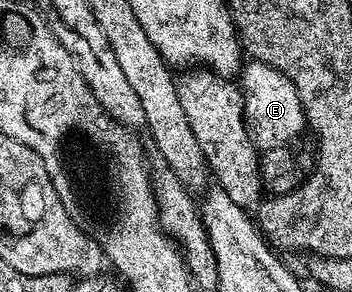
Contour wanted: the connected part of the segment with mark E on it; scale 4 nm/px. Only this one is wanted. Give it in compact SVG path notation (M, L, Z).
M250 60L239 74L239 84L245 97L245 119L258 150L292 146L292 141L301 132L306 132L307 122L301 100L287 75L262 61Z

